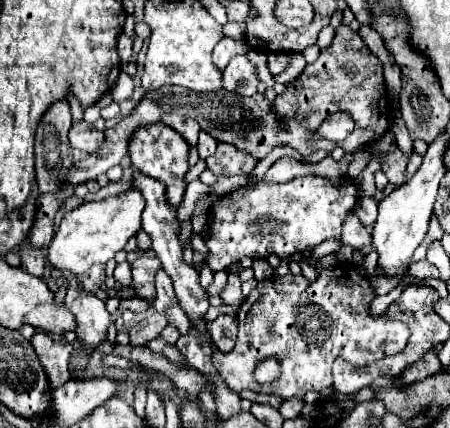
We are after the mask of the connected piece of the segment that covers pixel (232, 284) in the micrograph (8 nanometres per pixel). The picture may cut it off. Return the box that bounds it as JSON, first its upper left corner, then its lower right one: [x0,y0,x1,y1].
[220,275,244,307]

